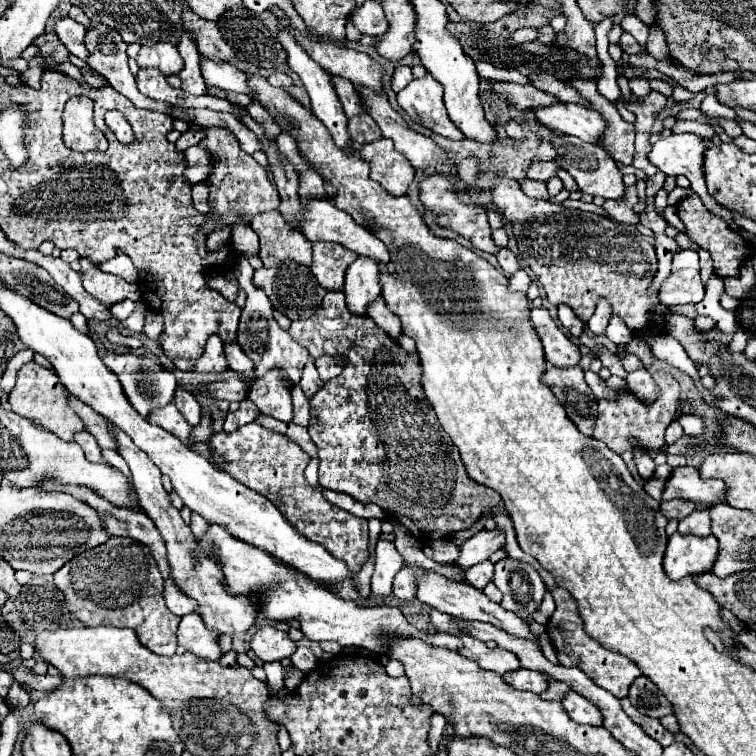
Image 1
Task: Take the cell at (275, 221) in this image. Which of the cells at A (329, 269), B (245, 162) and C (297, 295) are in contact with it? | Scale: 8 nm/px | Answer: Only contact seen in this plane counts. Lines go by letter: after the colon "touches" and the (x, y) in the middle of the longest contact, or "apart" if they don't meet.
A: touches (311, 254)
B: touches (263, 211)
C: touches (287, 260)

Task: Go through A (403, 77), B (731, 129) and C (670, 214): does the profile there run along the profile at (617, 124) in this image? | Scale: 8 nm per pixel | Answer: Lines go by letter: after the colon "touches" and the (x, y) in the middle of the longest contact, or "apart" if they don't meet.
A: apart
B: apart
C: apart

